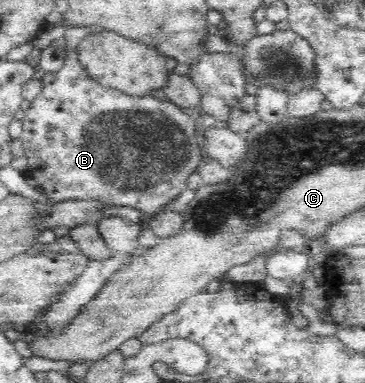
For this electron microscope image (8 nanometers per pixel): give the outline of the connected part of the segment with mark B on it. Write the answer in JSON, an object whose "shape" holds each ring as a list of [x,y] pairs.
{"shape":[[[78,46],[66,51],[65,63],[63,69],[57,73],[45,74],[41,79],[43,89],[37,98],[32,102],[31,107],[26,111],[26,117],[23,122],[23,132],[20,135],[20,141],[23,143],[25,156],[29,160],[27,172],[36,177],[45,190],[46,195],[58,202],[69,200],[83,201],[98,199],[116,205],[128,205],[135,207],[147,215],[158,214],[166,211],[165,207],[169,205],[179,194],[187,189],[187,179],[198,172],[199,166],[203,163],[201,157],[201,146],[196,138],[196,121],[190,115],[184,113],[182,108],[174,105],[172,102],[155,97],[132,97],[116,91],[116,89],[103,86],[95,81],[86,70],[86,67],[79,59]]]}

